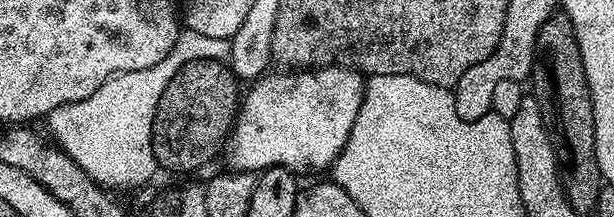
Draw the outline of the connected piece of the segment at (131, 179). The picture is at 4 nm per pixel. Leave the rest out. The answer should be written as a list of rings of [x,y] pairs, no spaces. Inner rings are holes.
[[[185,28],[176,46],[166,55],[162,63],[142,71],[117,73],[94,95],[69,105],[58,107],[48,114],[46,124],[56,136],[59,148],[86,171],[102,187],[116,189],[136,189],[144,185],[155,173],[158,166],[154,159],[152,128],[154,115],[160,110],[162,95],[172,84],[184,65],[194,61],[224,61],[226,42],[210,39],[210,35],[198,35],[198,31]],[[116,188],[116,189],[115,189]]]

